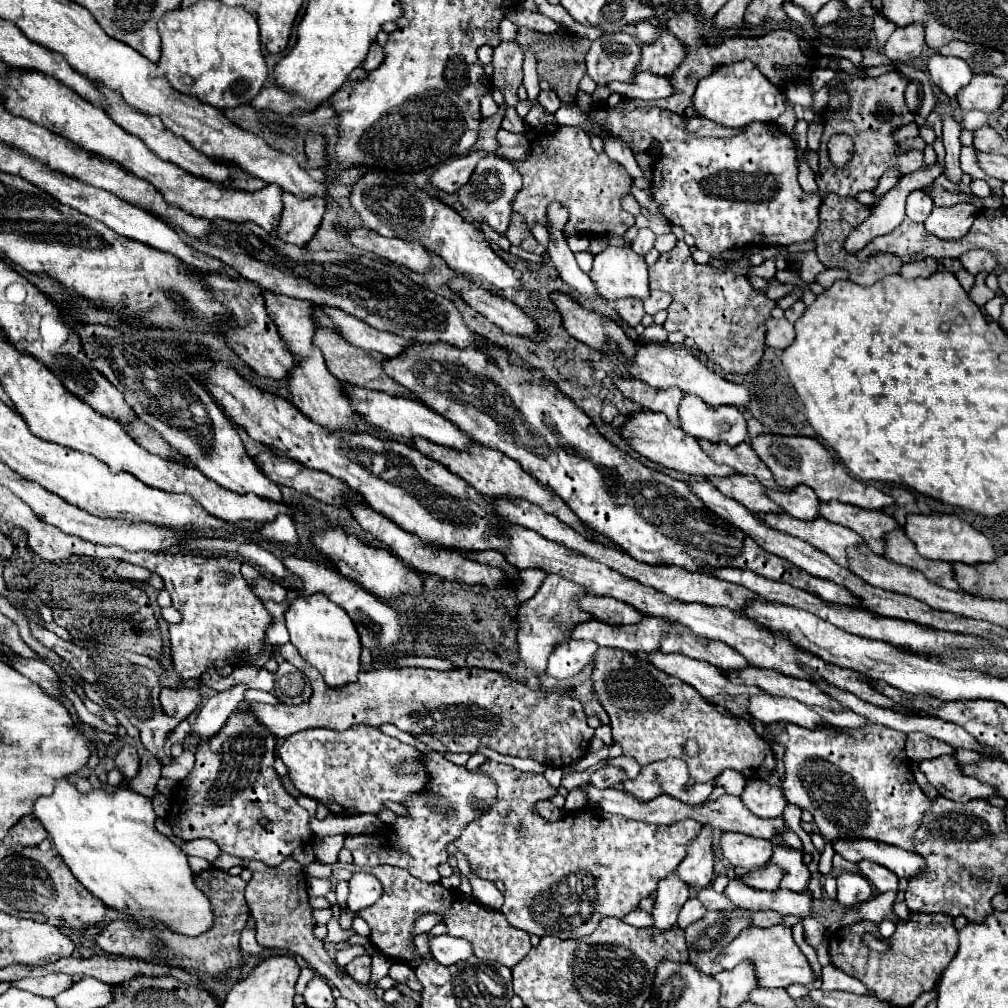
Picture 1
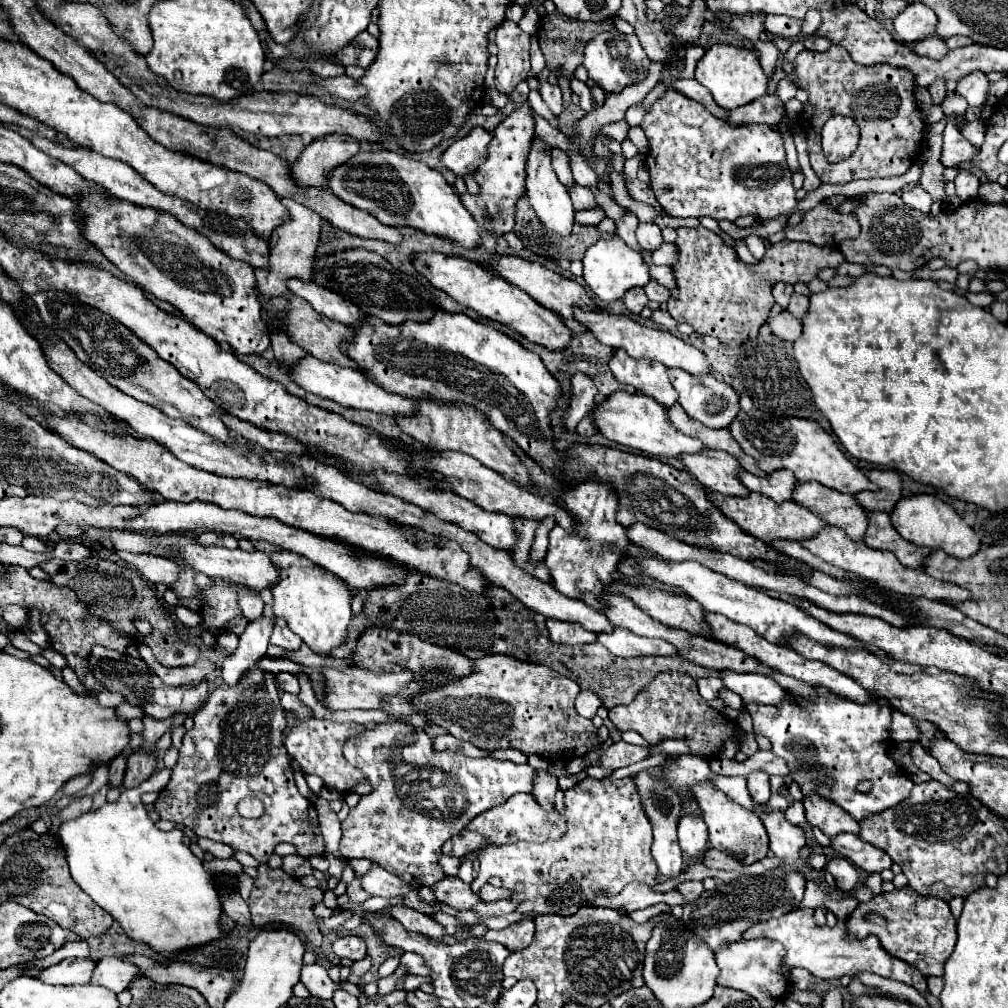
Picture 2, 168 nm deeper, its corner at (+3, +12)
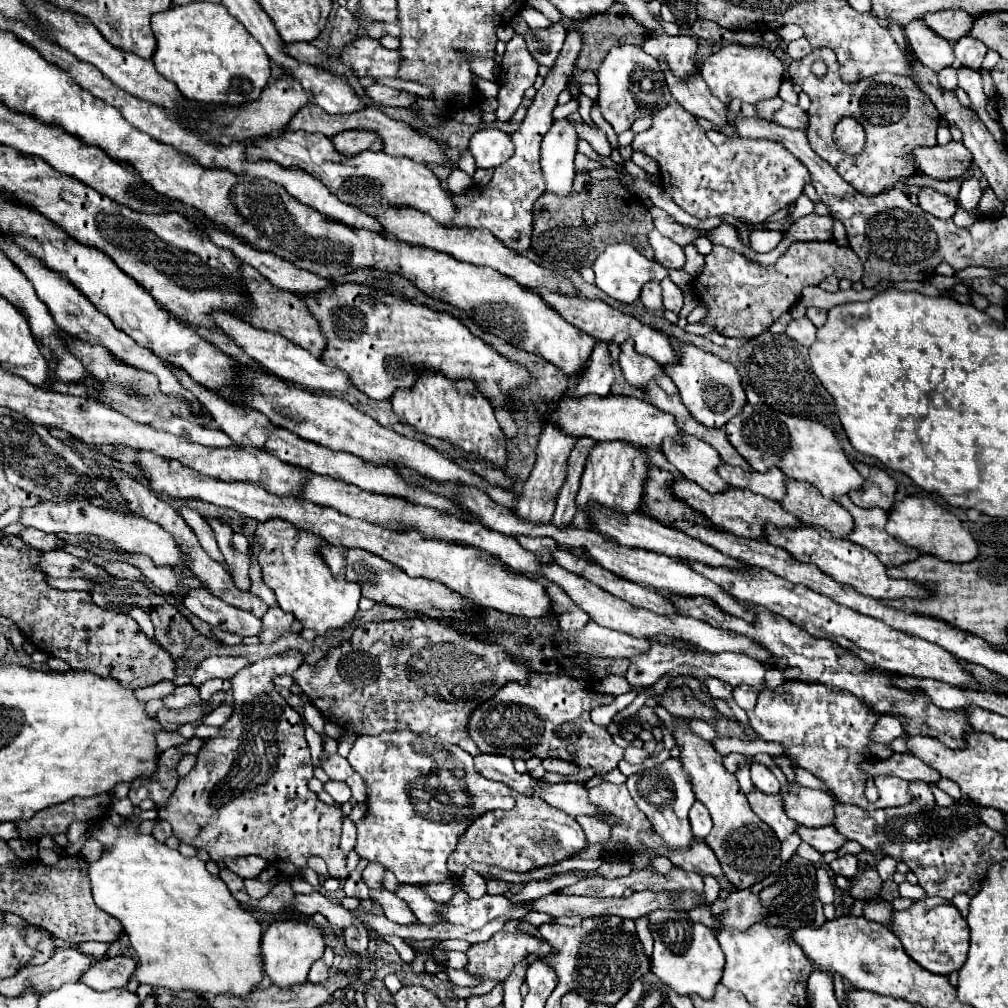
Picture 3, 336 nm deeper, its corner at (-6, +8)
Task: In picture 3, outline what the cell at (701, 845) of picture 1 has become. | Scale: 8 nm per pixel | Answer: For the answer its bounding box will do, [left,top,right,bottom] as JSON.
[688,801,712,839]

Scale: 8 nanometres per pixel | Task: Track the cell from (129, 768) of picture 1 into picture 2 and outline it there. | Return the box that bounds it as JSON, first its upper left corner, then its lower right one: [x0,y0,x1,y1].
[123,753,155,787]

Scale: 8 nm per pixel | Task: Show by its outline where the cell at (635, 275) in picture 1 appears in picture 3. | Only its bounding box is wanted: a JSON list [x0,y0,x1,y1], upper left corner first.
[592,243,668,303]

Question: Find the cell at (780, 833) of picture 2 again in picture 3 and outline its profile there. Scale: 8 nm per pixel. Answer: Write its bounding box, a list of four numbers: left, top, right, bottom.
[736,757,796,841]

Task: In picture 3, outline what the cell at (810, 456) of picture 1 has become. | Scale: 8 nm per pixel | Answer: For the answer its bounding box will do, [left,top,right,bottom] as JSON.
[724,403,864,499]

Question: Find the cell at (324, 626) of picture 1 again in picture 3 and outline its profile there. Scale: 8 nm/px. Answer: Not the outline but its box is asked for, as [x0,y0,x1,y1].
[250,519,362,635]

